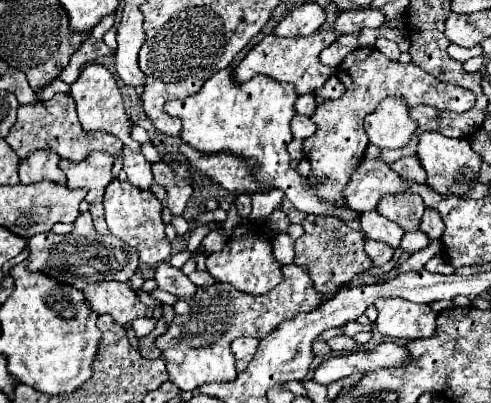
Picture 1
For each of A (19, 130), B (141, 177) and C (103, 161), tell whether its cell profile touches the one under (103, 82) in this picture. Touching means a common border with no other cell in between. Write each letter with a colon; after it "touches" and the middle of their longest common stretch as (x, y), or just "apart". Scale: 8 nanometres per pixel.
A: touches (92, 130)
B: touches (131, 149)
C: apart

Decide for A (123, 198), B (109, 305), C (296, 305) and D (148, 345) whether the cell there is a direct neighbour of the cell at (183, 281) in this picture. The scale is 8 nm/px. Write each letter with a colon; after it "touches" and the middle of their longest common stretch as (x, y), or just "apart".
A: touches (159, 263)
B: apart
C: touches (188, 298)
D: apart

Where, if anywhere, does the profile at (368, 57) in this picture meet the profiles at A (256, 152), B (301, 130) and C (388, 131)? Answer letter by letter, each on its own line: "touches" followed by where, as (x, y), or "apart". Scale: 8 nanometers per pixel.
A: touches (319, 197)
B: touches (314, 131)
C: touches (375, 110)

